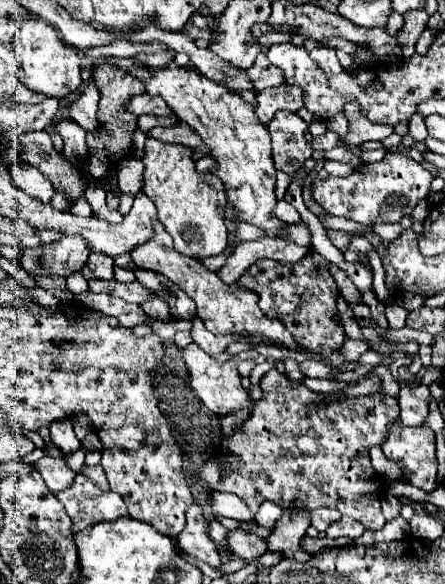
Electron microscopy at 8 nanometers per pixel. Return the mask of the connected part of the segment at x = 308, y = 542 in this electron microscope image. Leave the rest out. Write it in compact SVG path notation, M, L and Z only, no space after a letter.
M301 537L301 549L307 553L317 553L321 549L327 547L341 547L341 545L353 545L353 541L349 537L341 537L341 539L313 539L313 537Z

